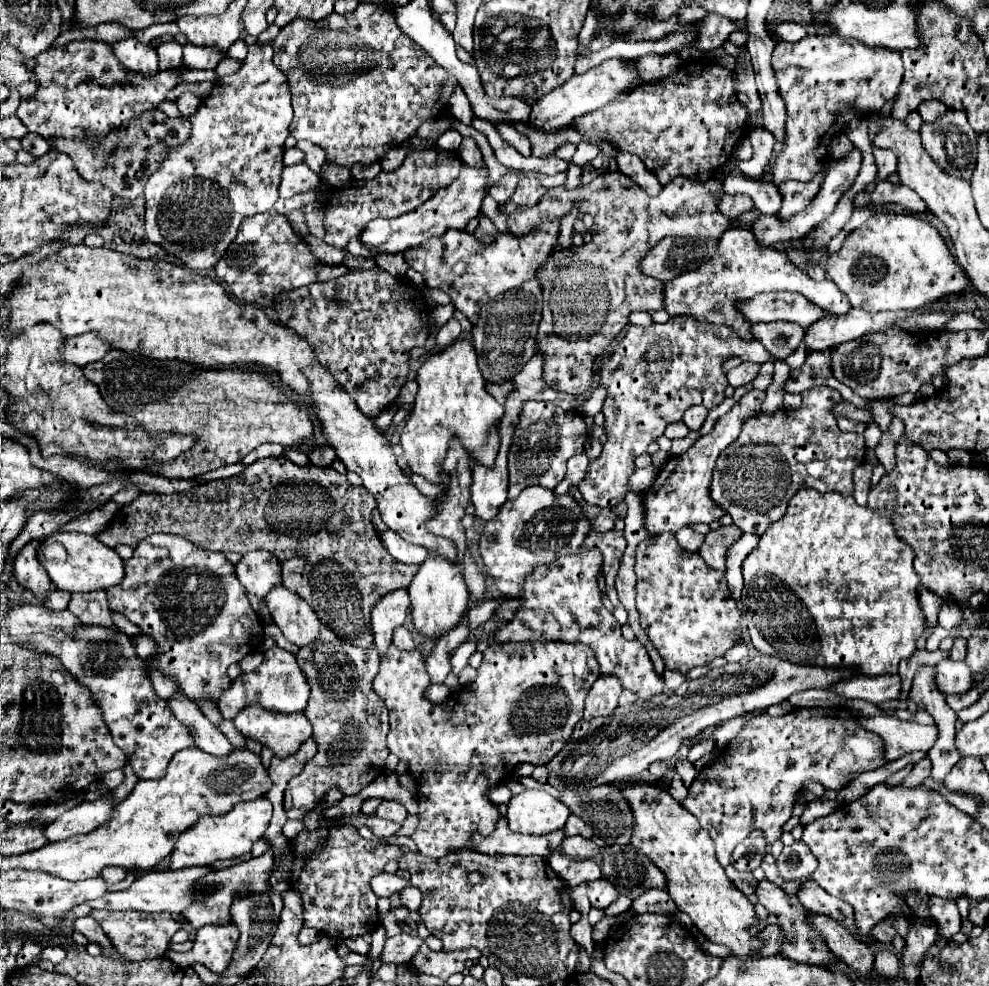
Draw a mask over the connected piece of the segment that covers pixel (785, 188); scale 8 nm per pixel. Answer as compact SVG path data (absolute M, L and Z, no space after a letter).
M826 168L822 172L818 172L818 176L814 176L812 180L806 180L806 182L784 180L778 186L778 190L784 198L782 210L778 214L780 216L790 216L790 214L796 214L802 208L806 208L806 204L810 204L810 200L814 200L814 196L818 194L818 188L824 182L824 174L826 174Z

